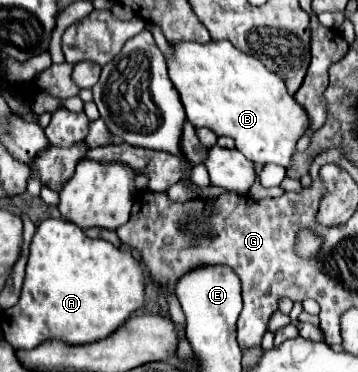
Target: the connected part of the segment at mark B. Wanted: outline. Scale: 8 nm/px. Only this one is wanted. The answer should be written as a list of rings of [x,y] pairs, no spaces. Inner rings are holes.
[[[210,40],[206,44],[198,42],[176,42],[170,44],[172,56],[166,60],[168,74],[174,88],[180,94],[186,120],[194,128],[210,128],[216,136],[230,136],[236,142],[236,148],[256,164],[280,164],[290,166],[290,156],[296,152],[296,142],[302,134],[308,132],[308,116],[304,108],[286,92],[284,80],[270,72],[260,60],[254,60],[250,54],[240,52],[228,40]]]

